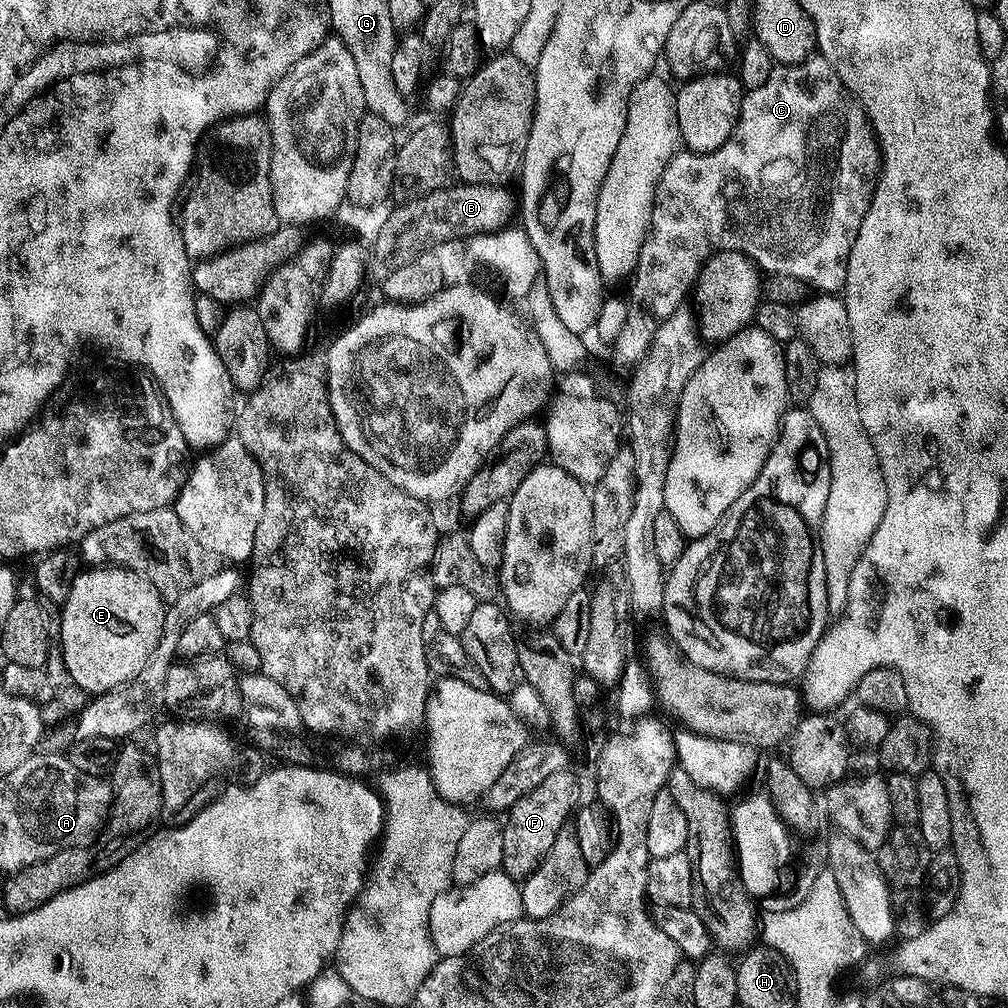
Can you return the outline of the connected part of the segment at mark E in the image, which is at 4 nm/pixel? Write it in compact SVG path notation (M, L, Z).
M92 566L81 571L73 585L69 596L64 601L60 612L60 628L58 624L58 652L64 655L64 668L68 676L87 694L108 692L112 688L122 686L130 678L146 666L146 658L154 654L154 646L165 639L164 610L166 601L160 597L158 590L146 578L134 574L125 568L111 566Z

